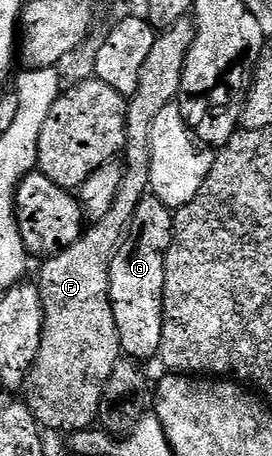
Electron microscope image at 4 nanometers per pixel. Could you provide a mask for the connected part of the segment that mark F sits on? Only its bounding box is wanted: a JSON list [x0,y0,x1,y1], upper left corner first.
[24,16,194,434]

